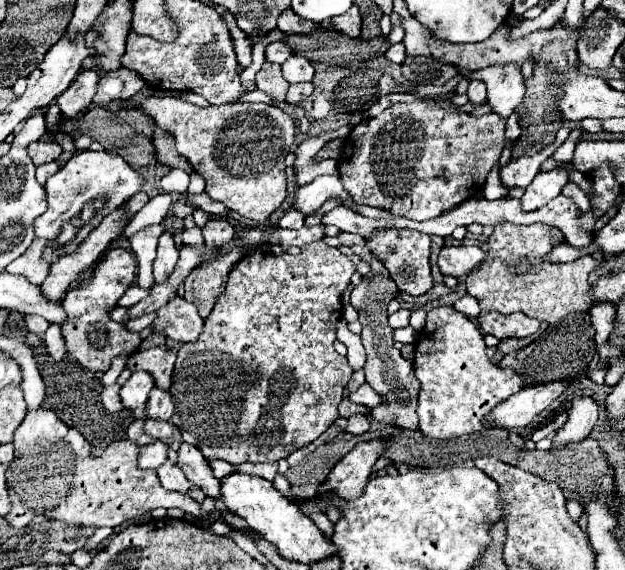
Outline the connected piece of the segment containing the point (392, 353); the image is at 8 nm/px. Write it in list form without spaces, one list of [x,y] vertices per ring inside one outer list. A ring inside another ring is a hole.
[[[341,232],[339,234],[341,244],[349,246],[355,254],[359,254],[361,258],[365,258],[365,262],[371,264],[373,272],[367,276],[367,280],[363,280],[359,286],[353,288],[351,292],[351,304],[357,308],[359,312],[359,322],[363,324],[363,332],[361,332],[361,340],[363,346],[367,350],[367,362],[363,366],[367,384],[371,384],[371,388],[375,392],[379,392],[381,396],[381,404],[377,408],[371,408],[371,416],[377,422],[389,422],[393,426],[399,428],[409,428],[415,430],[417,428],[417,392],[419,392],[419,382],[415,380],[413,374],[413,364],[409,360],[403,360],[403,356],[399,354],[399,350],[395,350],[395,340],[393,340],[393,328],[387,322],[387,304],[397,296],[397,284],[391,280],[387,268],[379,262],[379,258],[375,258],[371,254],[371,250],[365,244],[365,238],[357,236],[357,234],[347,234]]]

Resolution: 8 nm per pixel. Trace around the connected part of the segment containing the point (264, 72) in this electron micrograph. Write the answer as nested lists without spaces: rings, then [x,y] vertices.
[[[265,62],[255,76],[255,82],[257,82],[257,88],[267,92],[273,100],[285,100],[289,82],[281,76],[281,64]]]

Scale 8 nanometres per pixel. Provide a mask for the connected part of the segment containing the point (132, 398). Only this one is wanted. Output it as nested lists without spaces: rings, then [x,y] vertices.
[[[133,372],[133,376],[121,386],[121,402],[133,414],[133,418],[145,418],[145,402],[155,386],[149,372]]]

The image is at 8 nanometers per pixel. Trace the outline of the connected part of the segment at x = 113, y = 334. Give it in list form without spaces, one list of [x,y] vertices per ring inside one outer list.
[[[109,248],[105,258],[95,266],[89,280],[83,284],[77,284],[77,288],[67,292],[67,298],[63,300],[63,308],[67,310],[67,324],[63,324],[63,336],[67,342],[67,352],[87,370],[91,372],[107,372],[111,366],[111,360],[117,354],[131,354],[139,348],[141,338],[139,334],[133,334],[125,328],[125,324],[113,322],[109,318],[109,312],[115,308],[119,296],[133,284],[137,276],[137,262],[131,252],[123,248]]]

